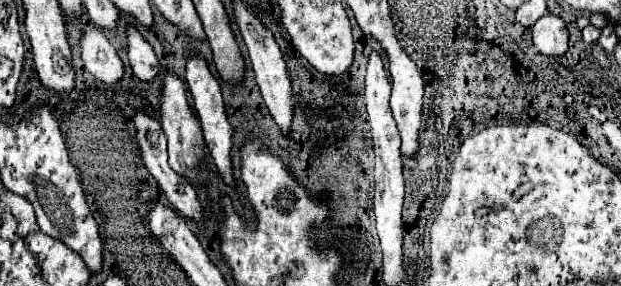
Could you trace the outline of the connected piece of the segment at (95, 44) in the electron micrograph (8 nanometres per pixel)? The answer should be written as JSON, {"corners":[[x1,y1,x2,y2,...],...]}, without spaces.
{"corners":[[83,25,83,33,79,37,81,59,85,69,93,73,103,83,115,83,123,75,123,63,107,41,107,37,95,25]]}

